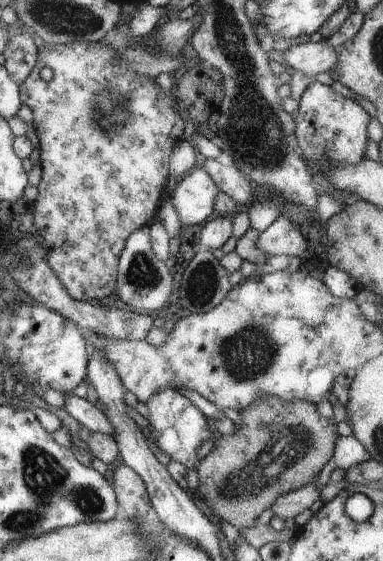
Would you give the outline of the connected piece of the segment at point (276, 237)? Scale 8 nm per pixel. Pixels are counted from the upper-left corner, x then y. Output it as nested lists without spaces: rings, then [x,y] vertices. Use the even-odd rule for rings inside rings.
[[[286,215],[278,216],[264,231],[259,232],[258,247],[270,255],[299,256],[306,251],[308,241],[298,224],[292,223]]]

